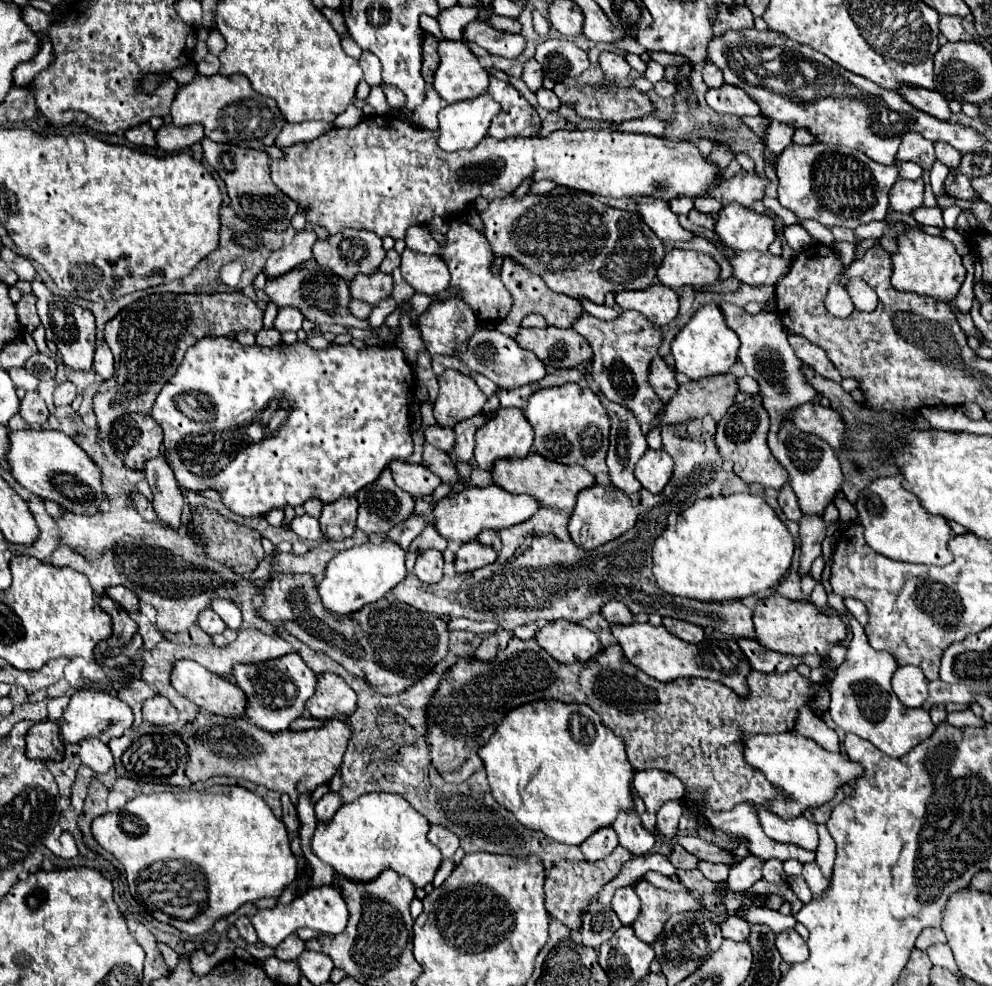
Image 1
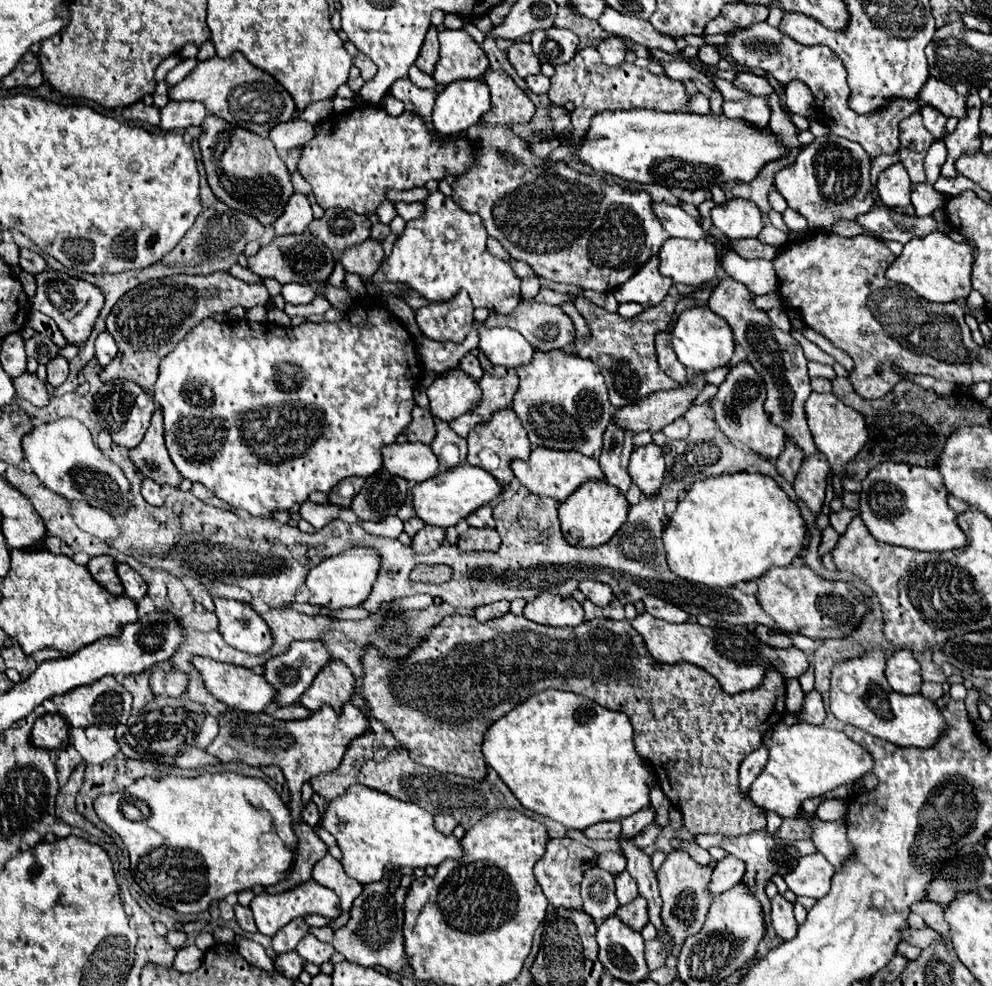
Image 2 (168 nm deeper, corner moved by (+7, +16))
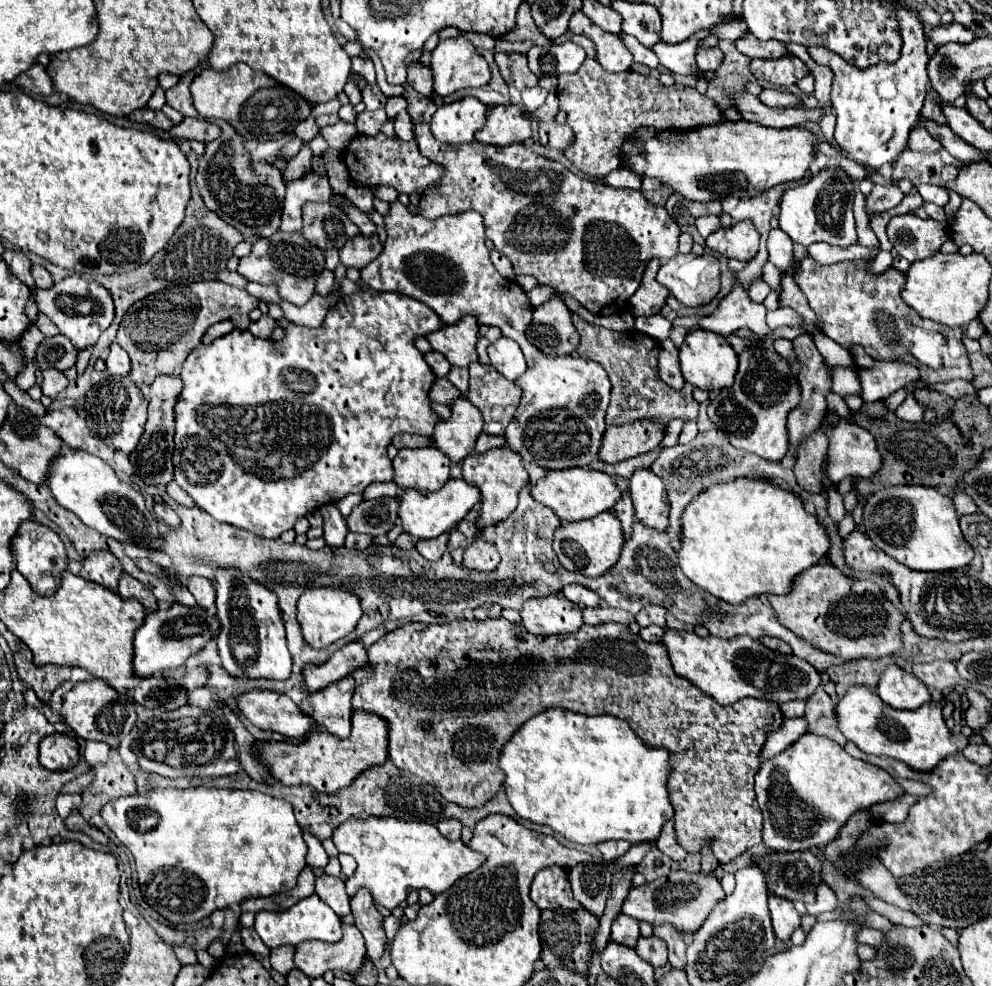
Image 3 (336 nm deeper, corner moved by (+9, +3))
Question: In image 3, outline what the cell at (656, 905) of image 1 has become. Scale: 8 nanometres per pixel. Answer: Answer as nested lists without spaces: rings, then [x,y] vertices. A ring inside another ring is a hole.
[[[617,915],[611,927],[611,941],[627,947],[635,947],[637,939],[639,939],[639,921],[627,915]]]

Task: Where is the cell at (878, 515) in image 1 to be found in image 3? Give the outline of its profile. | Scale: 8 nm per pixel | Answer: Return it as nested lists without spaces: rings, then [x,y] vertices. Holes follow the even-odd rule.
[[[895,485],[873,493],[865,503],[865,531],[875,545],[915,571],[949,571],[971,563],[973,549],[963,539],[953,499],[923,485]]]

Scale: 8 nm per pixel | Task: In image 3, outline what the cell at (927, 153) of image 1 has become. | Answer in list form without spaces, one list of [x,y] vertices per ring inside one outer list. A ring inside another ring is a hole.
[[[915,127],[915,129],[911,129],[909,149],[923,151],[923,153],[933,153],[933,151],[939,151],[941,145],[939,145],[939,141],[935,141],[935,137],[931,137],[927,133],[925,127]]]

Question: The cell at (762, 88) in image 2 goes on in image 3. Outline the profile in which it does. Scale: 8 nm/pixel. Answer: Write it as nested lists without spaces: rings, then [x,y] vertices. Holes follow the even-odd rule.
[[[763,89],[759,99],[767,107],[797,107],[801,101],[789,91],[779,91],[779,89]]]

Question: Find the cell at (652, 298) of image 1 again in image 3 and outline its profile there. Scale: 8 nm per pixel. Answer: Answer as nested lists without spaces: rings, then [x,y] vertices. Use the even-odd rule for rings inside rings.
[[[653,259],[643,273],[639,289],[629,299],[629,313],[633,313],[635,317],[659,313],[661,307],[665,305],[665,299],[669,297],[669,291],[655,279],[657,271],[659,271],[659,259]]]

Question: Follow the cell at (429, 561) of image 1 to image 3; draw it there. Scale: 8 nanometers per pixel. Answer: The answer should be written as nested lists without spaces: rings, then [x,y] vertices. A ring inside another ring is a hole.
[[[443,533],[443,537],[435,537],[435,539],[431,539],[431,541],[417,541],[415,549],[417,549],[425,559],[437,561],[437,559],[443,555],[443,551],[445,551],[447,541],[449,541],[449,533]]]

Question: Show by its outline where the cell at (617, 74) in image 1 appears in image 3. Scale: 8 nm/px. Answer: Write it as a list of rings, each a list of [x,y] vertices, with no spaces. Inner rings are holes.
[[[581,11],[575,13],[575,17],[571,17],[569,27],[573,33],[581,33],[597,43],[597,61],[601,63],[603,69],[607,69],[611,73],[621,73],[621,71],[631,69],[633,55],[623,45],[619,35],[611,35],[611,33],[595,27],[595,23],[591,23]]]

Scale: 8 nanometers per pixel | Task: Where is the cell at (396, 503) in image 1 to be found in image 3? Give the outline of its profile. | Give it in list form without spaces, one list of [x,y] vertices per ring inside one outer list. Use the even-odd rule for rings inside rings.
[[[393,497],[363,501],[347,517],[347,527],[353,533],[365,533],[371,537],[385,535],[397,521],[397,507],[399,503]]]

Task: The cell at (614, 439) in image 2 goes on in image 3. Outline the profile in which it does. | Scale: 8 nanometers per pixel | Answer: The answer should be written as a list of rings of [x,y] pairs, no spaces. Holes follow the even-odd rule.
[[[615,477],[615,483],[619,485],[619,489],[623,491],[623,497],[621,501],[615,505],[613,513],[617,515],[617,519],[621,521],[621,527],[623,527],[623,533],[625,533],[625,539],[631,537],[631,529],[633,529],[633,523],[635,523],[635,513],[633,513],[633,503],[629,499],[629,491],[627,491],[627,485],[621,477]]]

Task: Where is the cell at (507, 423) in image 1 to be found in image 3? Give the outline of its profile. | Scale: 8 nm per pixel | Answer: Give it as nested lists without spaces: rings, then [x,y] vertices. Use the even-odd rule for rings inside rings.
[[[509,447],[491,449],[483,455],[469,455],[461,463],[461,467],[463,467],[463,479],[473,487],[479,487],[481,493],[479,531],[483,531],[489,525],[497,525],[497,521],[503,521],[507,515],[511,515],[517,507],[519,491],[529,483],[529,475],[527,469],[523,467],[523,459],[519,459],[519,453],[511,451]]]

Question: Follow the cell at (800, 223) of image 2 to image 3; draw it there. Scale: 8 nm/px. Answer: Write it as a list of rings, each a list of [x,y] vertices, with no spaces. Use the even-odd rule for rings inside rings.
[[[771,229],[767,237],[769,261],[781,269],[793,263],[793,241],[781,229]]]

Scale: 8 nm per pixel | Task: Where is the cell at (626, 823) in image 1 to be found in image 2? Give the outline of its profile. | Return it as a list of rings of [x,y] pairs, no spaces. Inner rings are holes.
[[[619,836],[617,842],[619,842],[619,846],[621,846],[621,850],[623,850],[625,858],[627,858],[627,872],[635,878],[641,896],[645,896],[647,902],[649,902],[649,920],[651,920],[651,924],[657,928],[661,938],[669,940],[663,934],[663,924],[661,924],[661,916],[659,916],[663,900],[659,896],[659,884],[657,884],[657,876],[655,876],[655,872],[651,868],[649,856],[641,848],[637,848],[633,844],[633,838]]]

